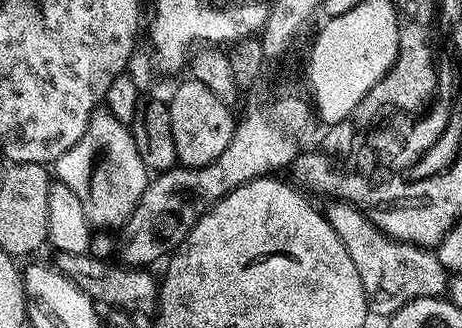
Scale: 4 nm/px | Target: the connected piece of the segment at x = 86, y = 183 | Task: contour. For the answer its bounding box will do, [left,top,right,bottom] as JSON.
[54,110,150,229]

